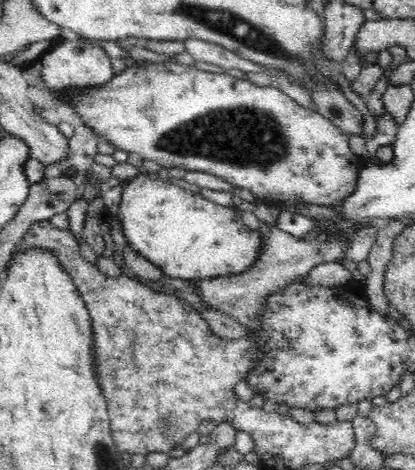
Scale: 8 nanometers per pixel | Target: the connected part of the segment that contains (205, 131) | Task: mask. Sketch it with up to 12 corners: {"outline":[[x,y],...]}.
{"outline":[[146,62],[64,101],[116,150],[337,207],[364,157],[271,86]]}

